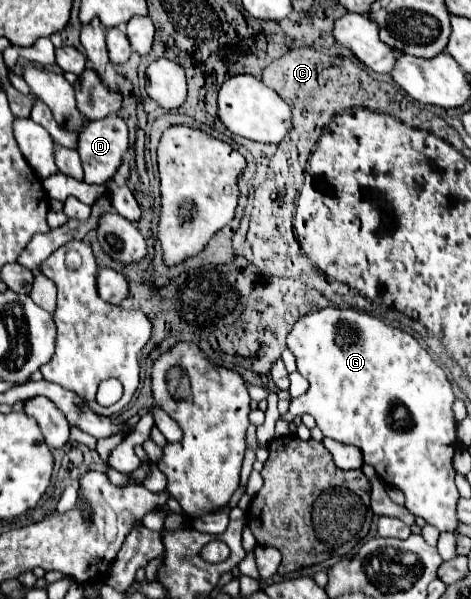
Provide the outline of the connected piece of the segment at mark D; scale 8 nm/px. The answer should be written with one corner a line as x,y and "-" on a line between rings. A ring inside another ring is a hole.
110,115
110,117
104,117
102,121
92,121
86,129
82,129
78,137
78,153
84,167
84,181
94,185
104,185
106,181
110,181
112,175
118,171
128,149
130,149
128,127
122,117

